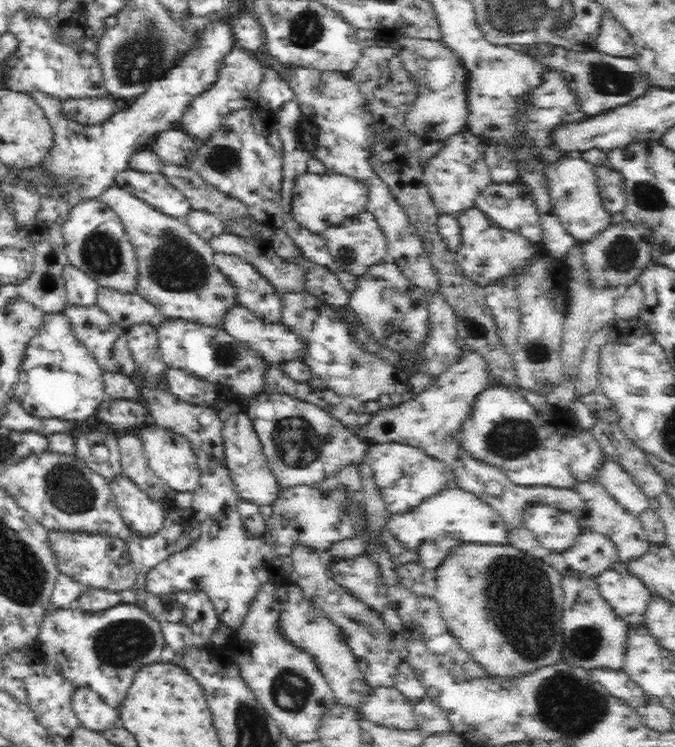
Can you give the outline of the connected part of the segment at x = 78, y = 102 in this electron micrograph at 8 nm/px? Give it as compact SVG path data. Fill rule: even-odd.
M110 94L69 98L65 100L68 115L86 124L102 124L122 110L120 98Z

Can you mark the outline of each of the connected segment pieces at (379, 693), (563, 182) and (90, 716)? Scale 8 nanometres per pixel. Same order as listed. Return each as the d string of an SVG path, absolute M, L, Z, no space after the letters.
M396 685L374 688L374 694L370 694L359 707L360 714L388 728L406 731L418 727L414 700L404 695Z
M566 156L554 164L548 164L548 176L550 176L550 182L554 182L554 186L550 188L554 209L560 220L566 224L568 232L580 243L592 240L612 224L613 212L606 208L604 199L600 198L598 174L592 168L595 169L596 164L582 158L572 158L572 156Z
M88 687L77 688L72 707L80 724L96 731L110 730L120 722L120 712L112 708L100 693Z

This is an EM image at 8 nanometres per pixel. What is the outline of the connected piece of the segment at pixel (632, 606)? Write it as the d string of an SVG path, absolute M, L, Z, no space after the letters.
M617 560L612 568L598 575L601 595L612 605L618 616L634 627L643 627L648 604L654 594L643 580L630 569L630 563Z

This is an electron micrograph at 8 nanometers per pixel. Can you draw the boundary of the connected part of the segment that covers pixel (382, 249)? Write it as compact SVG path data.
M364 212L350 220L344 220L340 225L327 228L322 237L326 239L326 246L336 259L336 264L359 277L366 274L371 266L389 261L388 239L382 228L386 228L386 224L378 224L374 214Z

